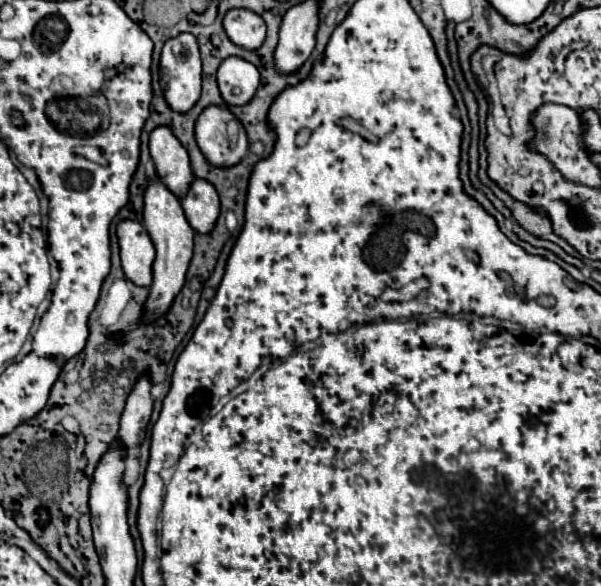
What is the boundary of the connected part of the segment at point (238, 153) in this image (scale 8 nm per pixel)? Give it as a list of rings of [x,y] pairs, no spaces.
[[[210,105],[202,111],[196,121],[196,141],[210,165],[220,165],[220,169],[234,167],[248,153],[248,139],[244,127],[238,127],[238,139],[232,145],[228,139],[228,123],[234,115],[228,109]]]

